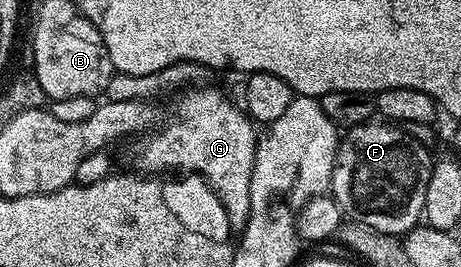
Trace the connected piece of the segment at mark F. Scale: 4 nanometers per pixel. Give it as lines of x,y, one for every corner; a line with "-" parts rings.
391,122
376,123
358,124
343,133
336,149
330,195
345,217
400,238
421,223
434,156
408,133
411,131

